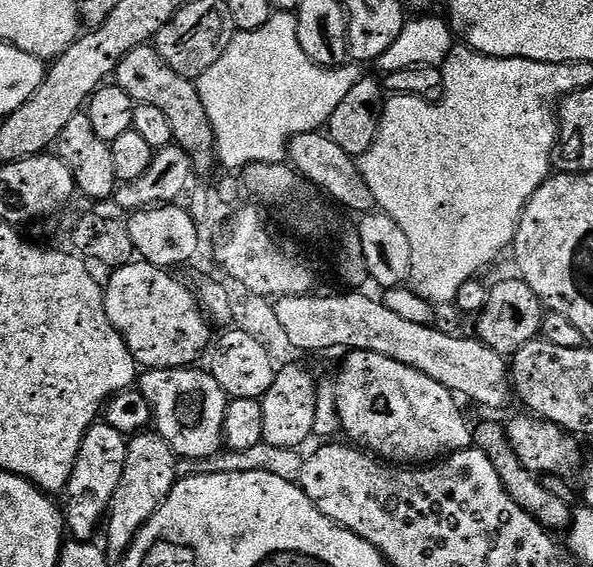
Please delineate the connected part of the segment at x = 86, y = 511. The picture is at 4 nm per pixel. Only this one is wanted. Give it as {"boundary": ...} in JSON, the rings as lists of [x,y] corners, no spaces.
{"boundary":[[[99,421],[88,429],[76,459],[68,496],[70,500],[64,503],[64,523],[75,540],[90,541],[94,534],[99,534],[104,520],[110,510],[110,502],[114,499],[116,489],[120,486],[120,479],[124,477],[128,449],[127,436],[120,433],[120,429],[112,429],[105,421]]]}

